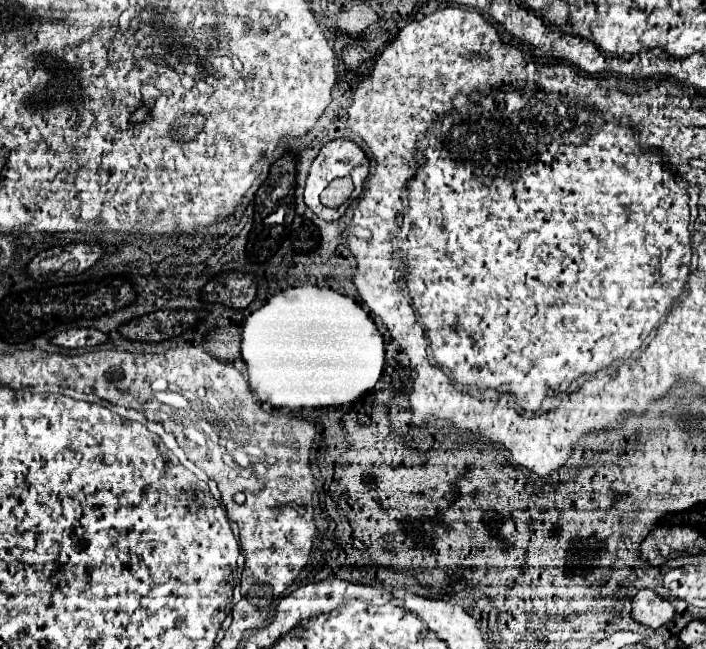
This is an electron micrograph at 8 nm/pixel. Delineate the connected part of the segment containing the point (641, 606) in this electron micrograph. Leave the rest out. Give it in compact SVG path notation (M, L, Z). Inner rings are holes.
M640 590L632 598L632 618L640 624L650 626L652 630L668 624L676 616L676 608L670 600L654 594L654 590Z

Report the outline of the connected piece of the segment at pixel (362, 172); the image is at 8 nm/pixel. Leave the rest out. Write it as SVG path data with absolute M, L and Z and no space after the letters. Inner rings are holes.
M336 138L336 140L332 140L332 142L328 142L328 144L320 150L318 158L314 160L314 164L312 164L312 168L310 168L310 176L308 176L308 180L306 180L306 190L304 190L304 202L306 202L306 206L308 206L314 214L318 214L322 220L326 220L326 222L338 220L338 218L344 214L346 206L340 206L340 208L328 208L328 206L324 206L324 204L320 202L322 190L324 190L334 178L352 176L354 186L356 186L356 192L362 192L362 186L364 186L364 180L368 178L368 172L370 172L370 160L368 160L366 152L364 152L356 142L346 140L346 138Z

